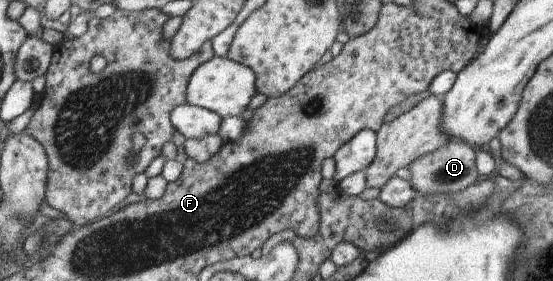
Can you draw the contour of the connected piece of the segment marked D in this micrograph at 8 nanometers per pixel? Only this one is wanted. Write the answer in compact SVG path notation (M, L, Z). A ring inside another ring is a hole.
M459 139L447 141L435 152L421 157L409 166L412 185L419 194L437 195L439 193L454 193L471 187L477 180L475 172L475 152L471 147Z

